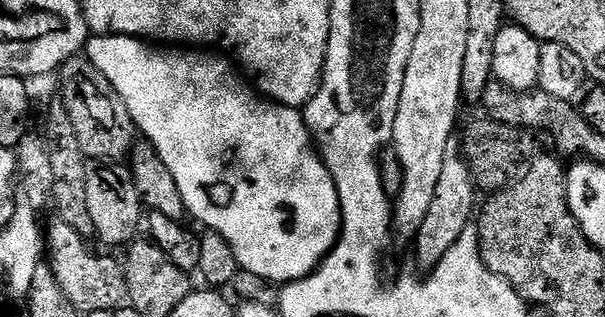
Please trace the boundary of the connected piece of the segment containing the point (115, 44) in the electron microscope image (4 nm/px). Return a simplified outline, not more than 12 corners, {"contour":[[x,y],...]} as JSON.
{"contour":[[90,35],[186,213],[278,286],[341,236],[304,115],[224,55]]}

